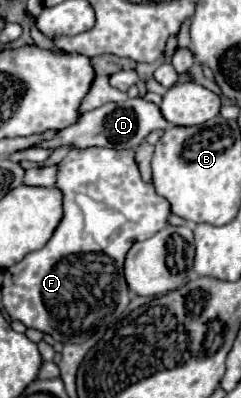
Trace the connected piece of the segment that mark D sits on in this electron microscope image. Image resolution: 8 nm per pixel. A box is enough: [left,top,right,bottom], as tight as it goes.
[33,99,167,149]

